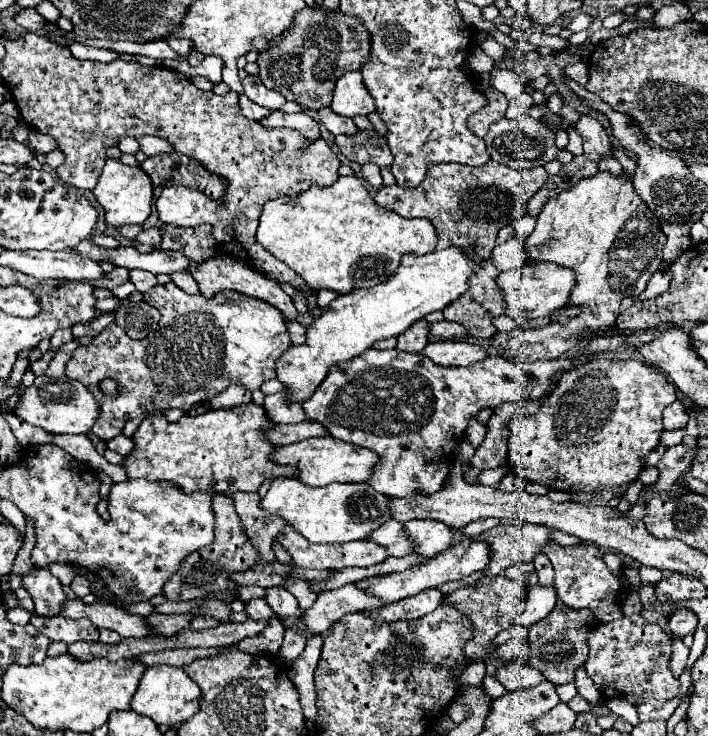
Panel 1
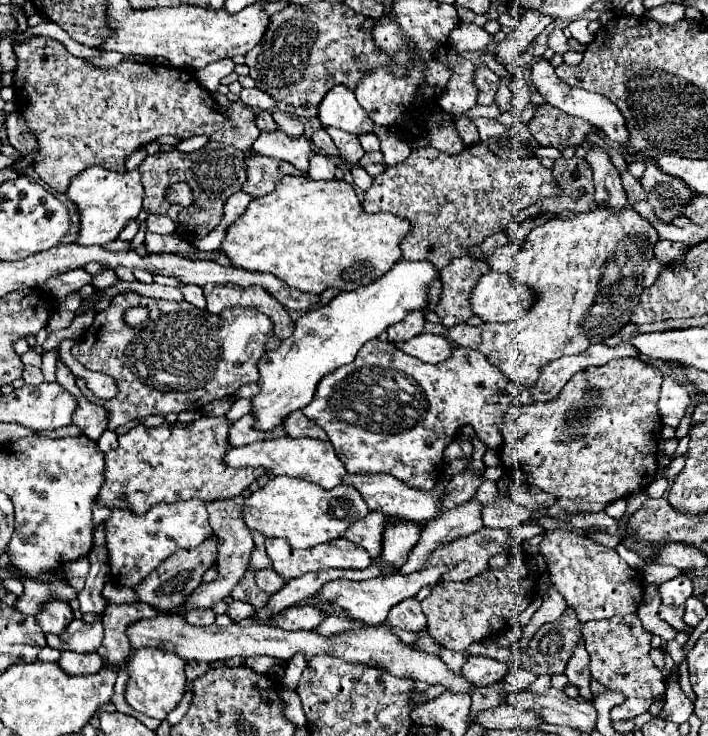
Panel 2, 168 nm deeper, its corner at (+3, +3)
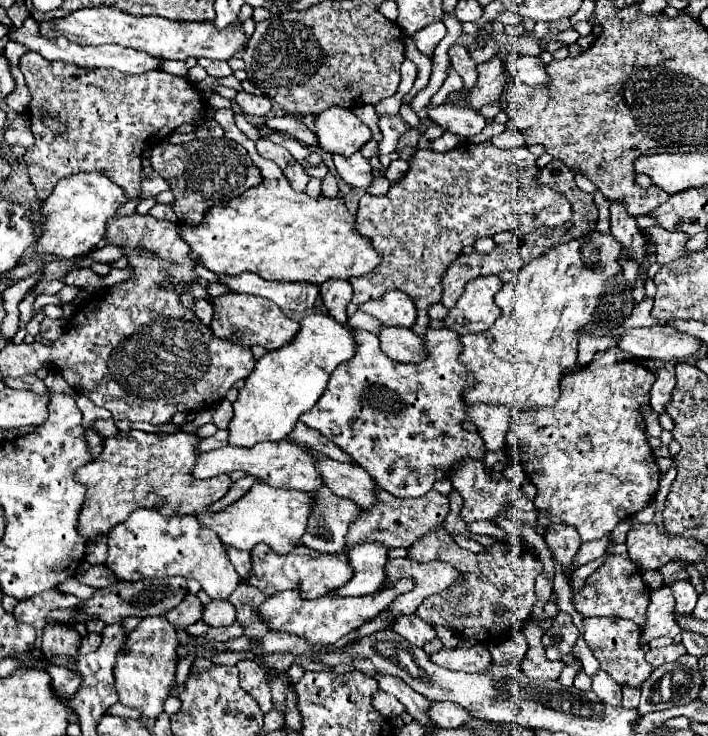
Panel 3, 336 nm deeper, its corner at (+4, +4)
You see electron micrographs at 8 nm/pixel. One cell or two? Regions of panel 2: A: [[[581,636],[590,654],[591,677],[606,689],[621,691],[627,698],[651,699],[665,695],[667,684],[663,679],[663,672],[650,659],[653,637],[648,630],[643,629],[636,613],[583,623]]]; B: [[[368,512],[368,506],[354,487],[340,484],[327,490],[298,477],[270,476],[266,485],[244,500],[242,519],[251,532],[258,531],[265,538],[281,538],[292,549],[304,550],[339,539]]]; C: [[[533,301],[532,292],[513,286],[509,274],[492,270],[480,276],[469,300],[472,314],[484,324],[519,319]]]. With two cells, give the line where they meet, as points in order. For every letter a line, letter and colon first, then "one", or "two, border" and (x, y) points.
A: one
B: one
C: one

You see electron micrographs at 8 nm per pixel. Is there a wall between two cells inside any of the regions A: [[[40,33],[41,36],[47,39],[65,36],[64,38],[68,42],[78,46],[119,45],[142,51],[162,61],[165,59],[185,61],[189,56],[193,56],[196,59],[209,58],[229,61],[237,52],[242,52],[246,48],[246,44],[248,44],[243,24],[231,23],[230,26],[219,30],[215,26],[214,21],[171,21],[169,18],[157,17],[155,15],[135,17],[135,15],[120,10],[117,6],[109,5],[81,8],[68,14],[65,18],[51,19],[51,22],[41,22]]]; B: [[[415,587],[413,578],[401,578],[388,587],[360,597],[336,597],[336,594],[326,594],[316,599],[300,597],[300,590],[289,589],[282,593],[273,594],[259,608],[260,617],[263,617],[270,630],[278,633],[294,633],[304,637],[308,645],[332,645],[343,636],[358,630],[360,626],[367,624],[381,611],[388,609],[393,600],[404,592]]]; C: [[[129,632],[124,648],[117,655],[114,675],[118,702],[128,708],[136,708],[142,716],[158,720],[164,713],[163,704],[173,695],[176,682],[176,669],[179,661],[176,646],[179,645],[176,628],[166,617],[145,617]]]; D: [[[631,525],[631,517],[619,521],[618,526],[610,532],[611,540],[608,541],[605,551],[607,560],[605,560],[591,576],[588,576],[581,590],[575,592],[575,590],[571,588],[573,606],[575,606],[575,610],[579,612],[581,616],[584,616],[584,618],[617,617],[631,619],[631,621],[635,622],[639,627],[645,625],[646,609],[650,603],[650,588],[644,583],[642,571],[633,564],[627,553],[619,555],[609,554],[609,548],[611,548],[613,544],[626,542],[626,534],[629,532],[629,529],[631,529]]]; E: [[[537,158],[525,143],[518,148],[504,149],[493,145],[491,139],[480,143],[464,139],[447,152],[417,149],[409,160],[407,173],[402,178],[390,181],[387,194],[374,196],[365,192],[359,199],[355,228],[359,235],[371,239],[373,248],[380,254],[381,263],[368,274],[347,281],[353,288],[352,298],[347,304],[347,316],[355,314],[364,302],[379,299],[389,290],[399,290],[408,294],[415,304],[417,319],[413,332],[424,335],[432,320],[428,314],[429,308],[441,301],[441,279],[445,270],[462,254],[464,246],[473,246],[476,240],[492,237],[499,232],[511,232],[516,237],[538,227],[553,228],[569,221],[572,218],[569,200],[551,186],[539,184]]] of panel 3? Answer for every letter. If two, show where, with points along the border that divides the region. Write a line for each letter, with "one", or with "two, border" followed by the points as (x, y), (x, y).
A: one
B: one
C: one
D: one
E: one

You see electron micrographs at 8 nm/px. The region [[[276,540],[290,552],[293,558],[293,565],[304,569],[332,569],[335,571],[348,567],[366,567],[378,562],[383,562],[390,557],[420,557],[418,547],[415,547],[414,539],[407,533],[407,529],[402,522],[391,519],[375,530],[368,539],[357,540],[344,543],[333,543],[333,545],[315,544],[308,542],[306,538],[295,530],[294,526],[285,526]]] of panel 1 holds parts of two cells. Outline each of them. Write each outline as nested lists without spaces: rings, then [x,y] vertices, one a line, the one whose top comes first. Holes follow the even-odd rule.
[[[395,519],[384,522],[368,540],[387,547],[389,557],[420,557],[418,547],[415,547],[414,539],[407,533],[405,525]]]
[[[290,525],[285,526],[282,532],[279,532],[276,540],[290,552],[293,558],[292,564],[304,569],[332,569],[338,571],[348,567],[371,566],[390,558],[387,552],[387,547],[378,545],[377,542],[369,541],[368,539],[333,543],[333,545],[315,544],[308,542],[298,530],[295,530],[294,526]]]

